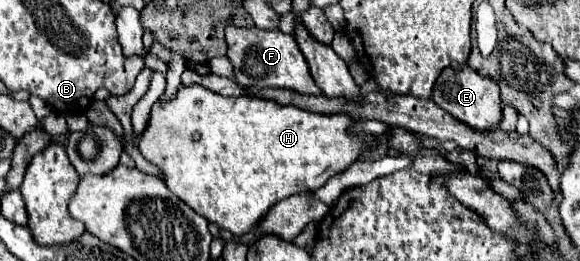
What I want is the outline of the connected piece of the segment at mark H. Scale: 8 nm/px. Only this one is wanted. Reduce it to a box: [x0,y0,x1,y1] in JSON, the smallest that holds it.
[140,84,378,236]

